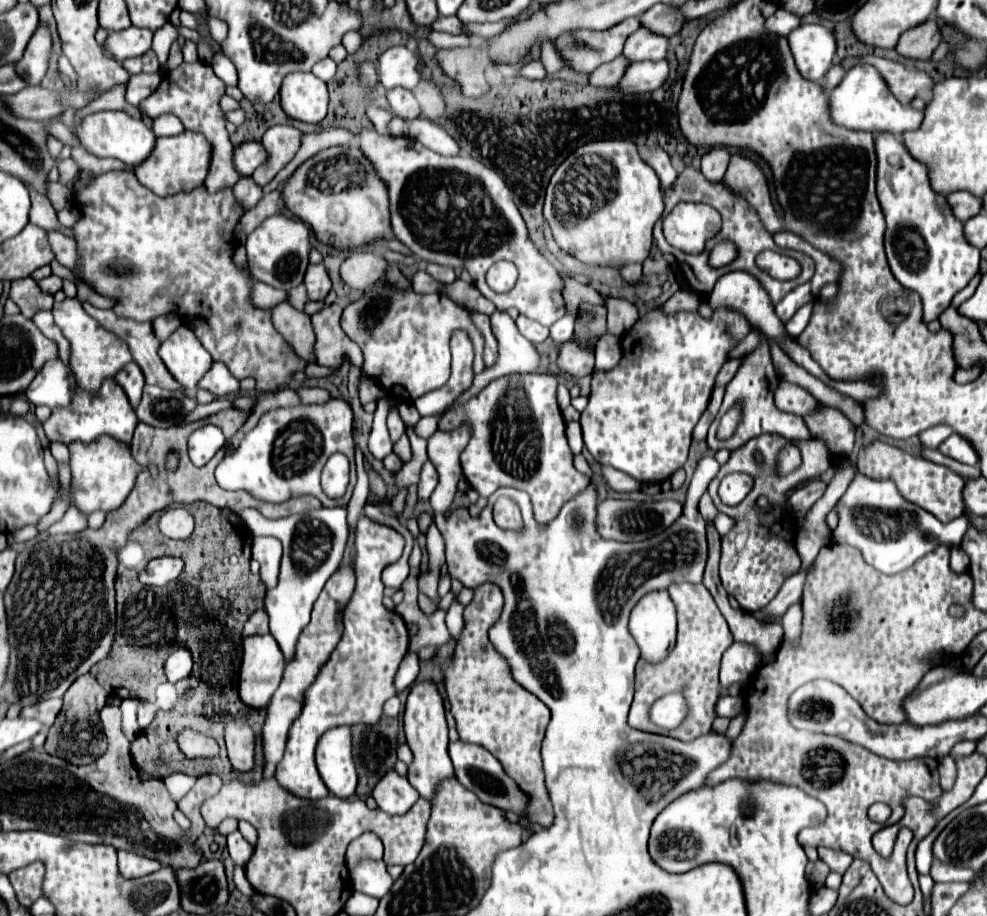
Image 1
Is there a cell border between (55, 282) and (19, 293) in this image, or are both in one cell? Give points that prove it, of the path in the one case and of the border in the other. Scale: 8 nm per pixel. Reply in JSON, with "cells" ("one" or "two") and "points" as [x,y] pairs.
{"cells":"two","points":[[37,283],[38,287],[40,287],[40,289],[44,293],[49,293],[52,296]]}

